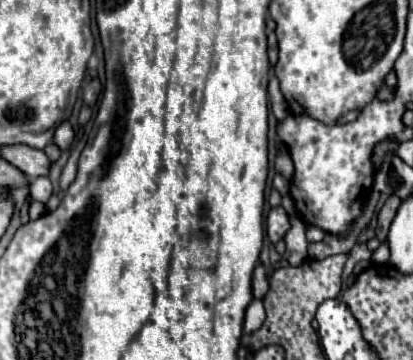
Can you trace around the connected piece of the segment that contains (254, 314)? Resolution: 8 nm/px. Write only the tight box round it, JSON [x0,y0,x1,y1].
[244,300,266,334]

